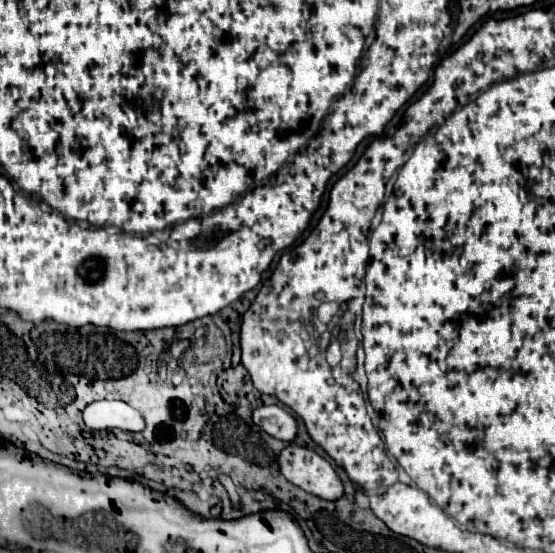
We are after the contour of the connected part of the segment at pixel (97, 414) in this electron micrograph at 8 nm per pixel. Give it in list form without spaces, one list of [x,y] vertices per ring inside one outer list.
[[[95,401],[85,407],[83,421],[89,429],[121,429],[139,433],[145,429],[145,419],[125,401]]]

